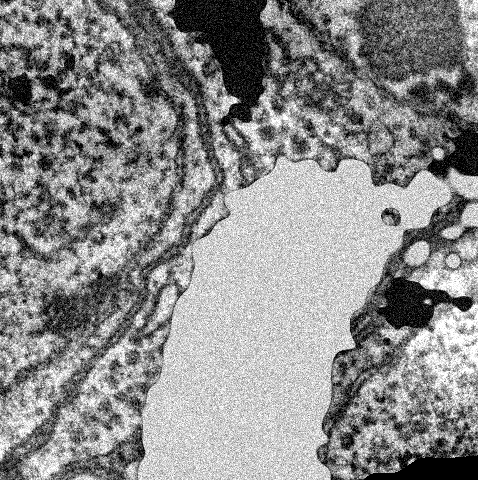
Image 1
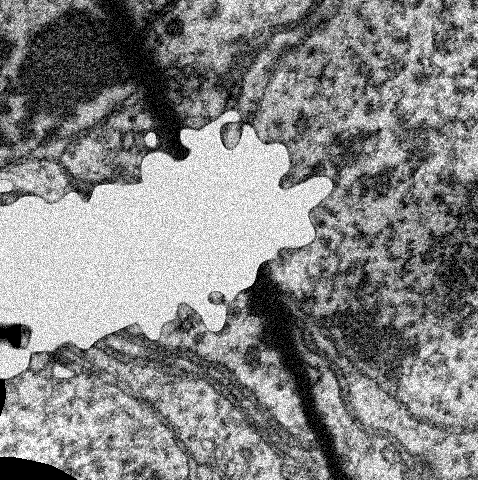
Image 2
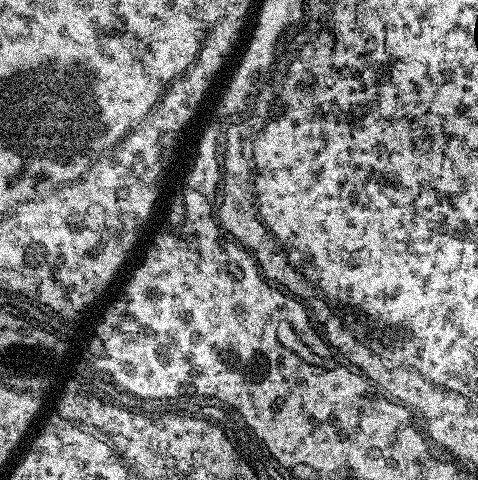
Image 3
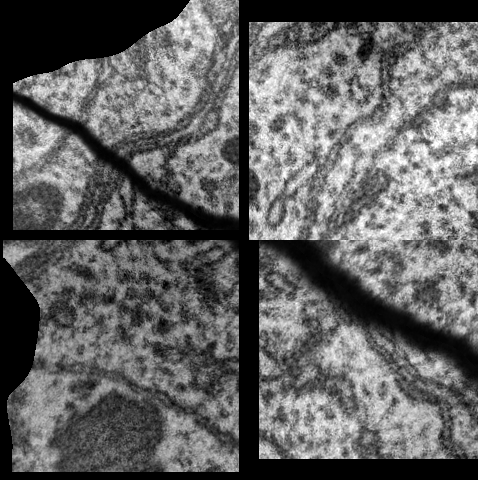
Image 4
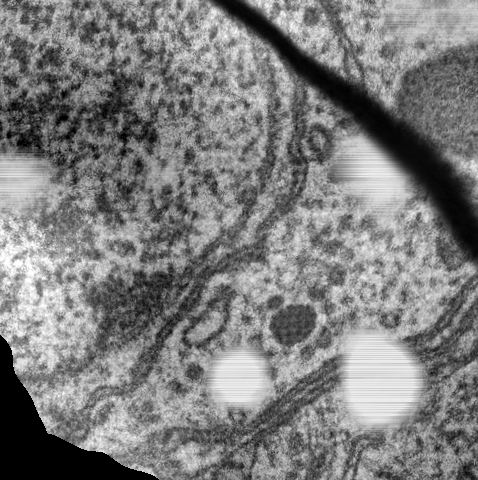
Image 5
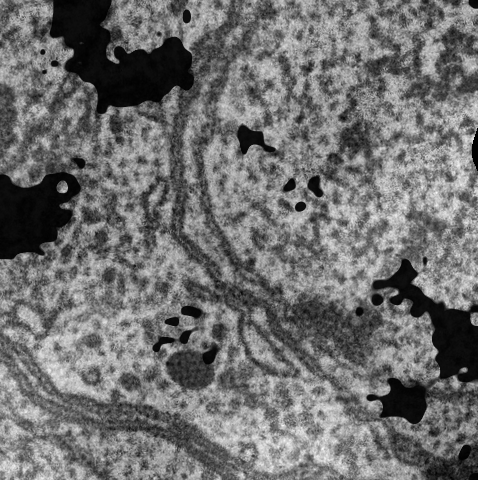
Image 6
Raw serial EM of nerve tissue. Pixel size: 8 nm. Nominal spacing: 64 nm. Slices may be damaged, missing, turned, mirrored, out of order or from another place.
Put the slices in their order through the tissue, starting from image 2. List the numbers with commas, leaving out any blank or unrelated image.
2, 5, 6, 1, 3, 4

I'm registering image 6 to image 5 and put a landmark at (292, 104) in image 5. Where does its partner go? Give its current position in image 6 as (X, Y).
(178, 155)

